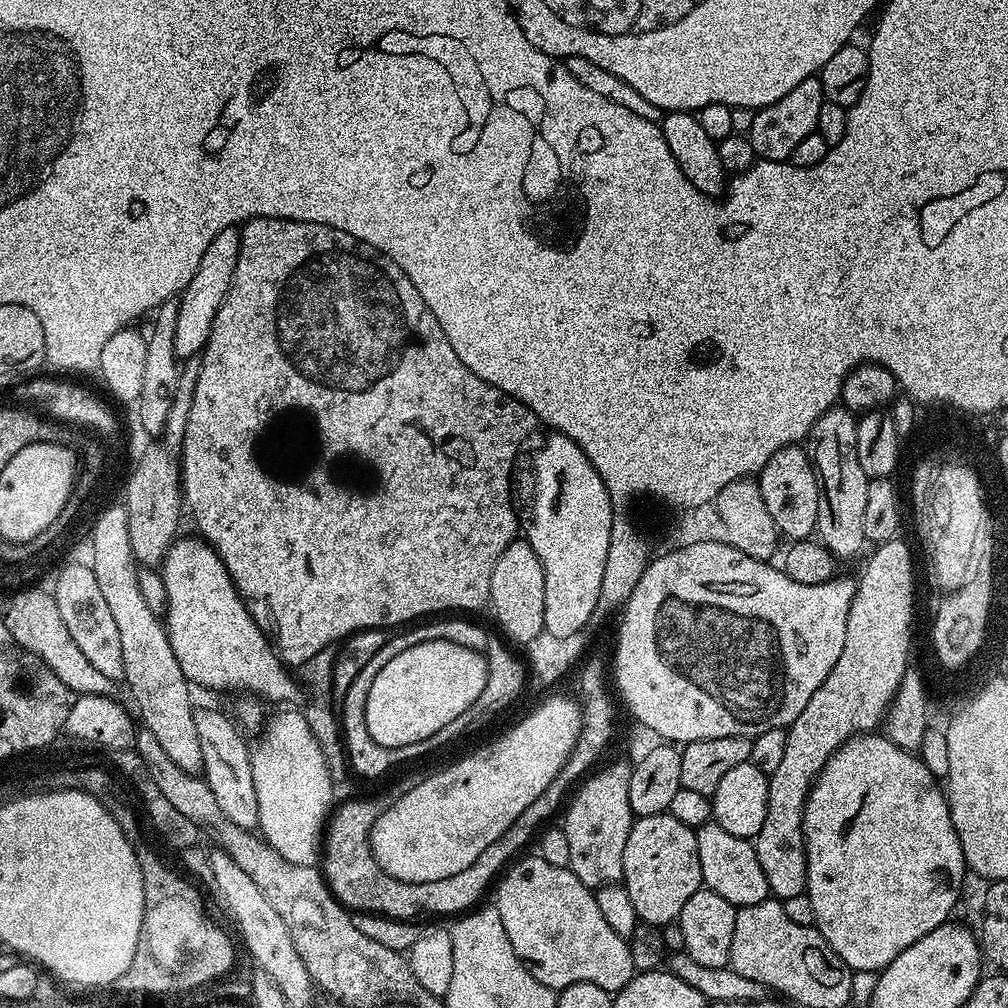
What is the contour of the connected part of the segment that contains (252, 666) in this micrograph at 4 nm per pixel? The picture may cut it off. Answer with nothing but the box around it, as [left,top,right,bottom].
[162,536,302,706]

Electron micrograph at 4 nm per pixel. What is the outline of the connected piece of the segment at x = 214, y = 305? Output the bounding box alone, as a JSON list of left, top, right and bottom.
[174,228,240,361]

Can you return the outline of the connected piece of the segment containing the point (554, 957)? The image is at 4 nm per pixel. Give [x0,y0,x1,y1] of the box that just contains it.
[494,854,634,992]

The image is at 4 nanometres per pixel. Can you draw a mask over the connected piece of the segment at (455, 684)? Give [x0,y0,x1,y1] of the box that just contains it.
[364,640,488,748]

